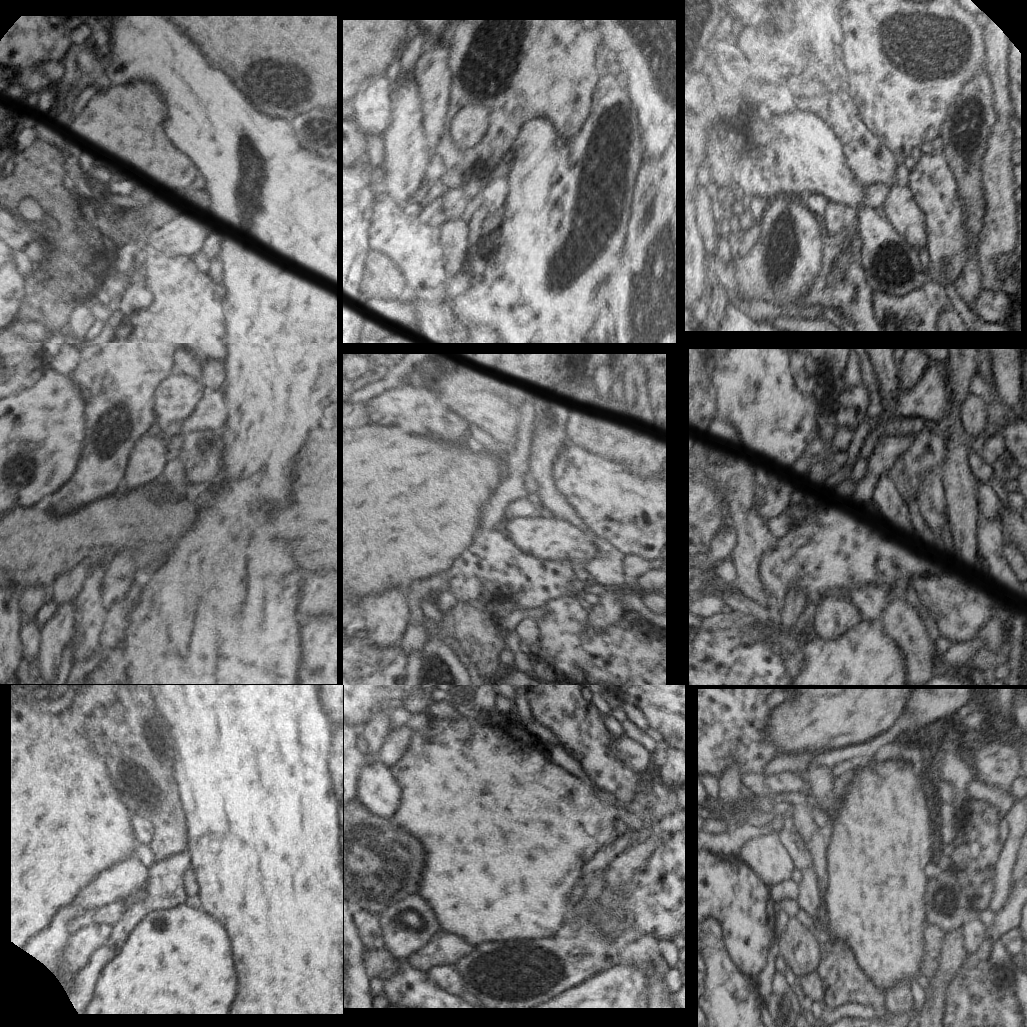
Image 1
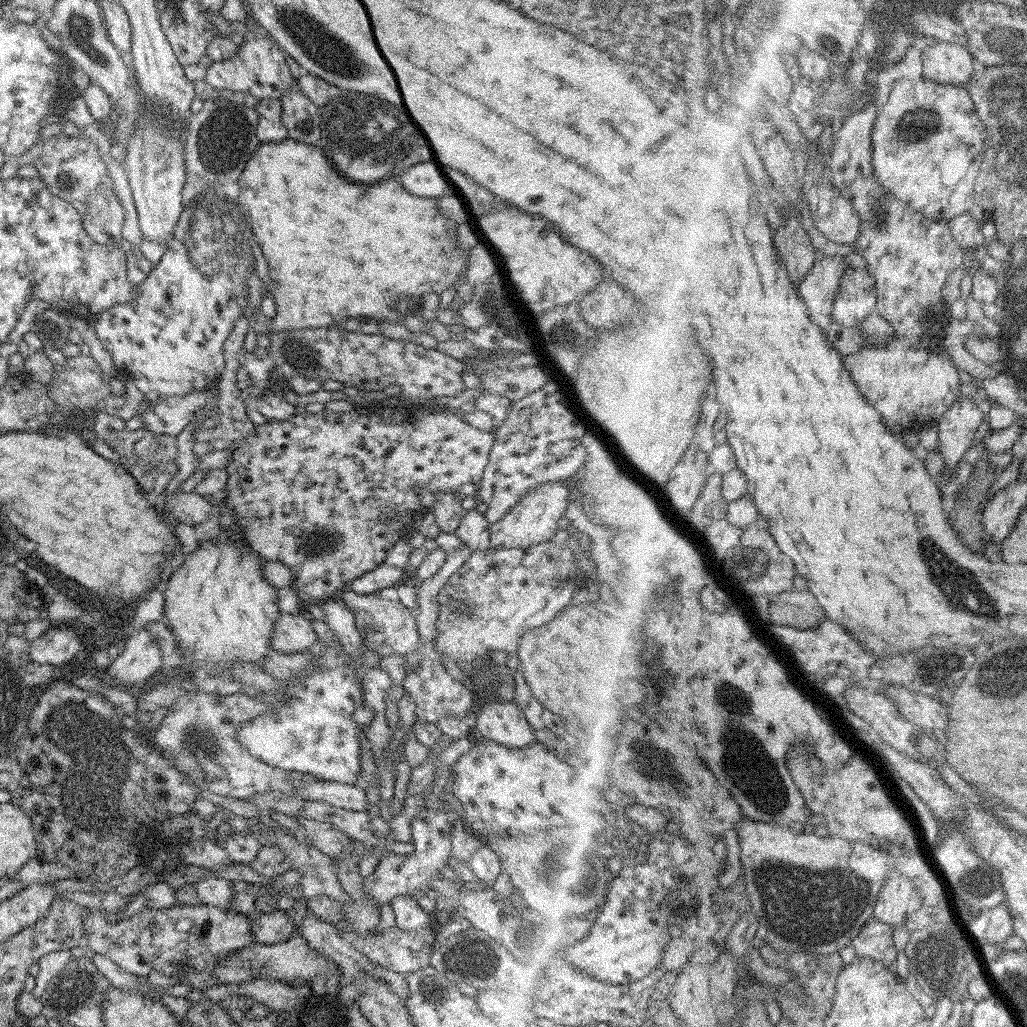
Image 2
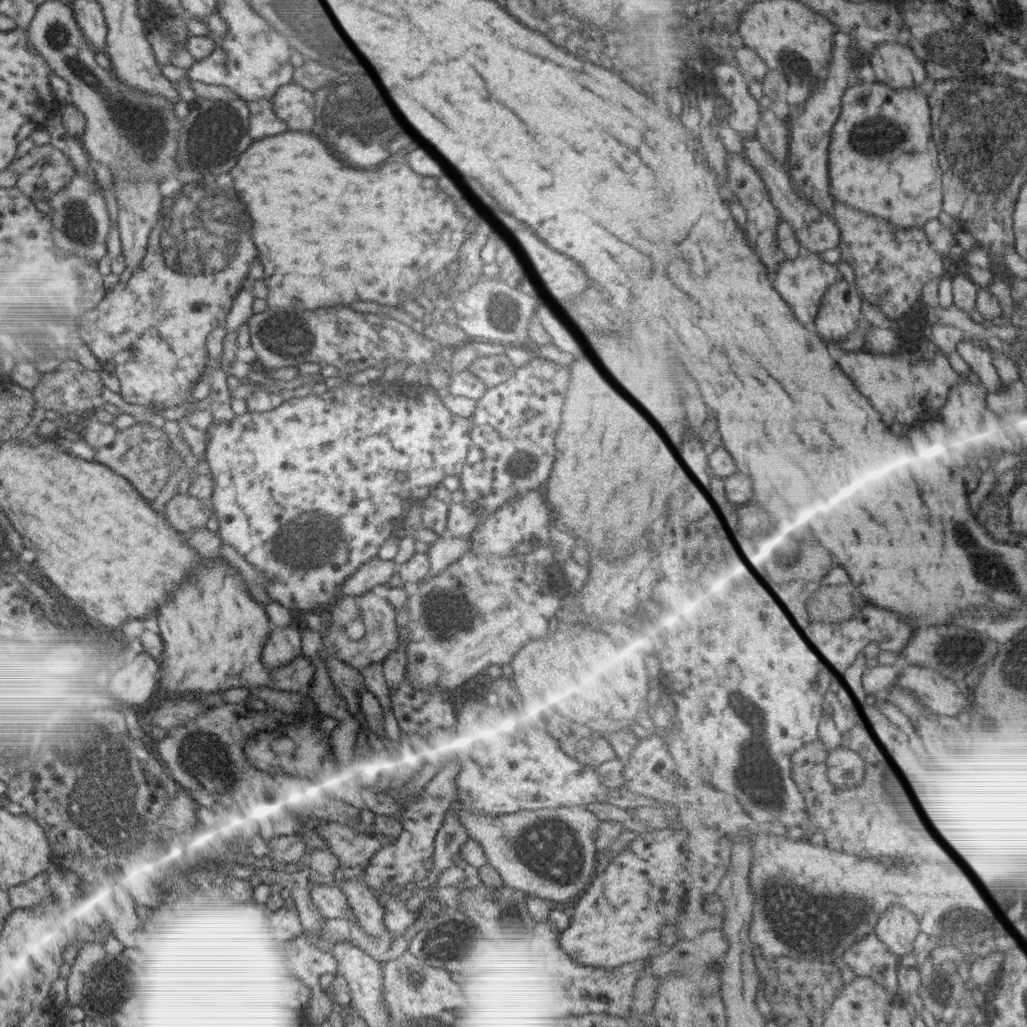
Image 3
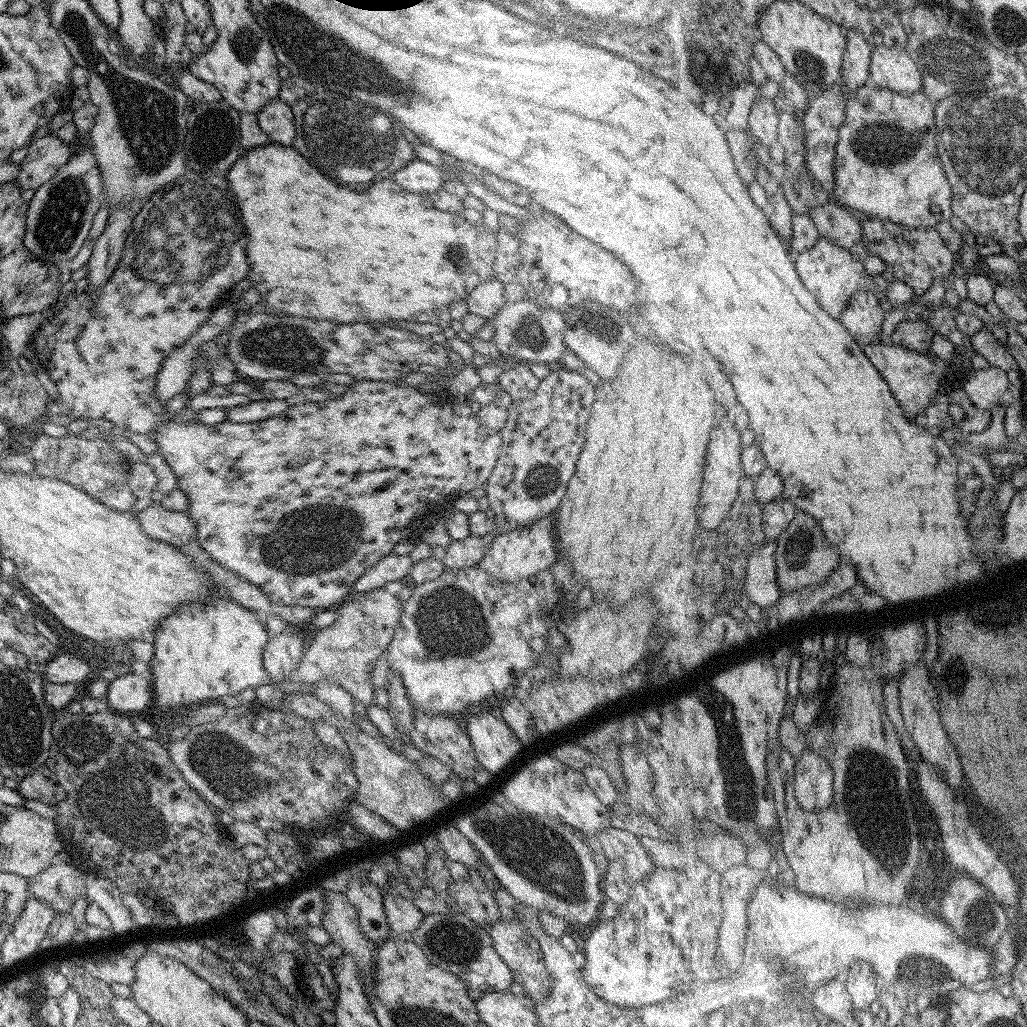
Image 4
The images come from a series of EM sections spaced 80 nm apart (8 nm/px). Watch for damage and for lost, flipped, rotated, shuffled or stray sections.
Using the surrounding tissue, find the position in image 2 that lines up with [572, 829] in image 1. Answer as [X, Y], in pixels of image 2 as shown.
[295, 280]

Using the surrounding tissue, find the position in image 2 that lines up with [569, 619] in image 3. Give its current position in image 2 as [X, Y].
[574, 608]

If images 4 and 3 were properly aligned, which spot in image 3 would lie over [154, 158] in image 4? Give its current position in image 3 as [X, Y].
[154, 162]

